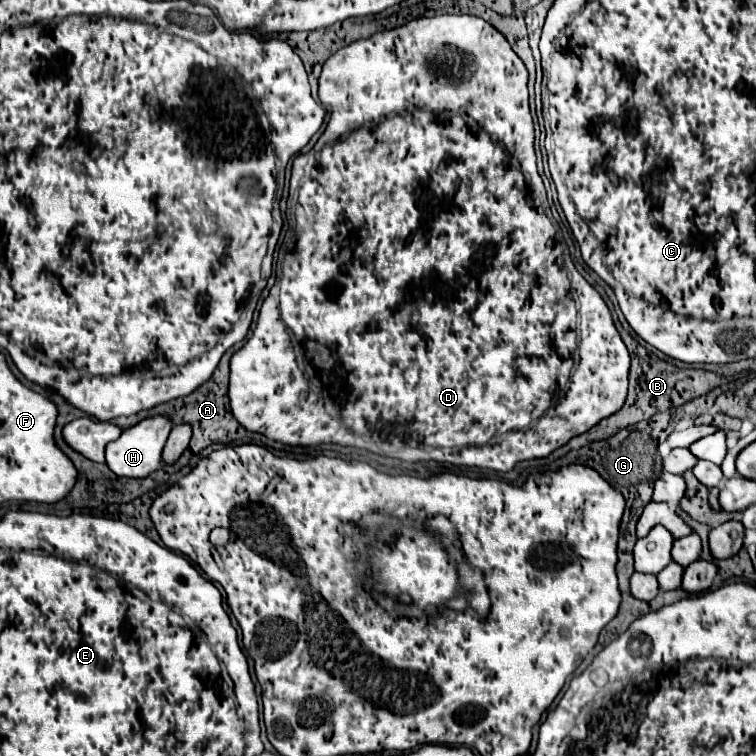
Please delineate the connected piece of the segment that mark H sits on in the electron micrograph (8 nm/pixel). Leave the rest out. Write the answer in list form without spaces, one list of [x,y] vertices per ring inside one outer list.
[[[152,416],[138,422],[136,426],[124,430],[118,440],[106,446],[106,466],[116,476],[122,476],[122,478],[146,478],[150,472],[162,466],[160,456],[170,430],[172,430],[172,422],[166,416]]]

